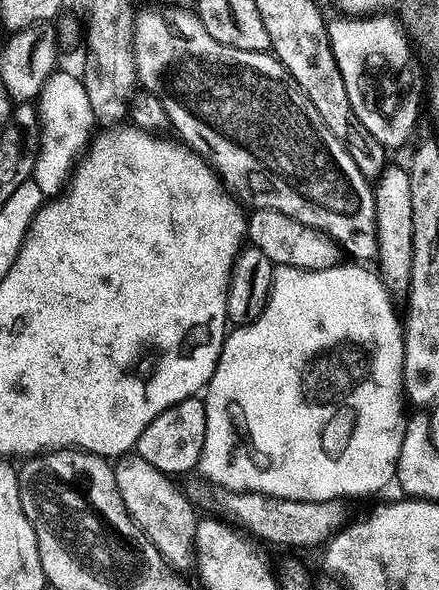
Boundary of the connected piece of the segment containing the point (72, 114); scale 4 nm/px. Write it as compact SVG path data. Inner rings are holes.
M56 69L45 81L37 100L39 113L39 148L31 179L44 197L54 197L67 186L77 160L93 138L97 120L89 105L85 85L78 74ZM92 130L92 131L91 131Z

